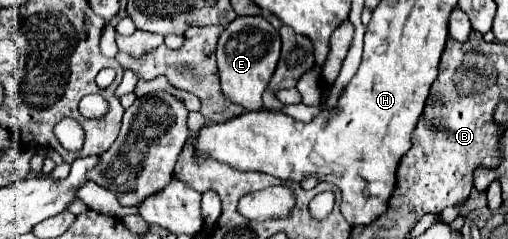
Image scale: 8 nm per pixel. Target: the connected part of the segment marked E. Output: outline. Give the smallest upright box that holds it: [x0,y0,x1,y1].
[218,16,280,112]

